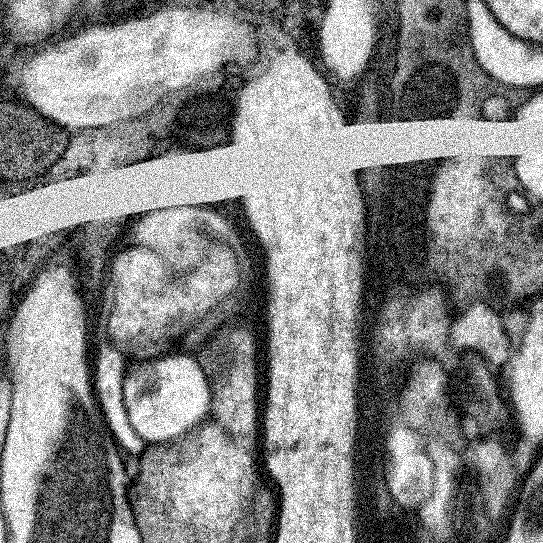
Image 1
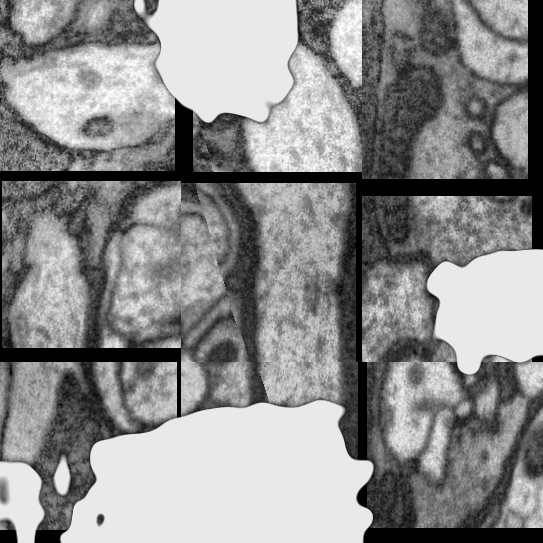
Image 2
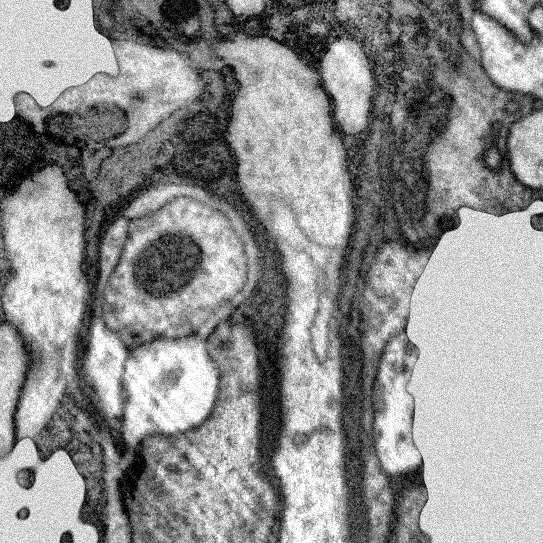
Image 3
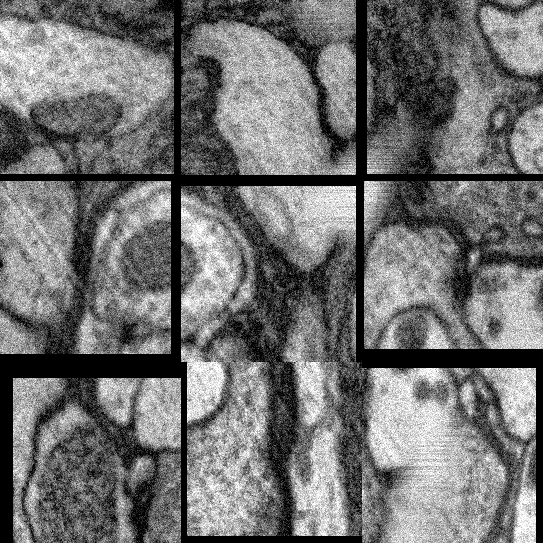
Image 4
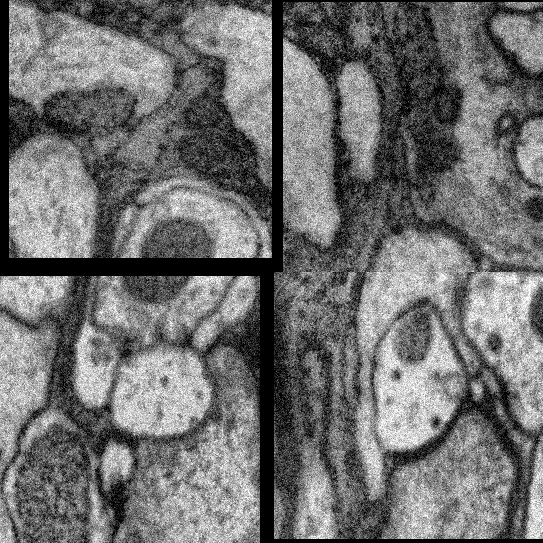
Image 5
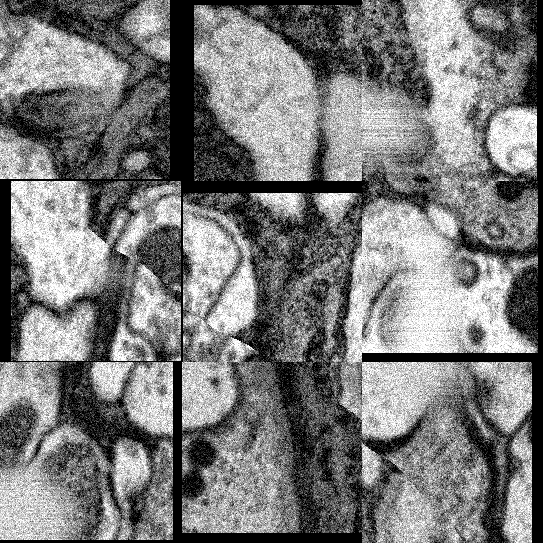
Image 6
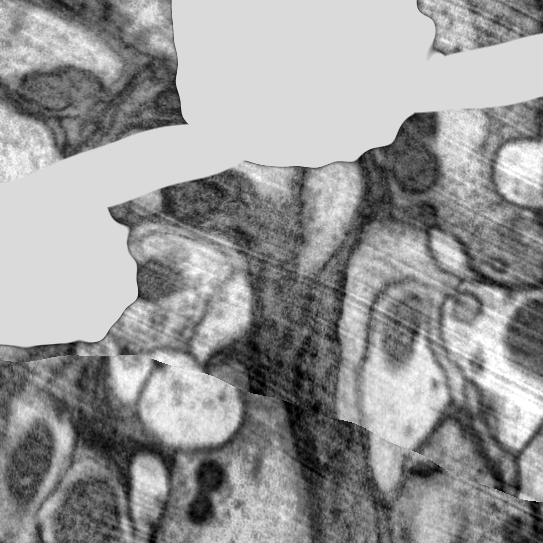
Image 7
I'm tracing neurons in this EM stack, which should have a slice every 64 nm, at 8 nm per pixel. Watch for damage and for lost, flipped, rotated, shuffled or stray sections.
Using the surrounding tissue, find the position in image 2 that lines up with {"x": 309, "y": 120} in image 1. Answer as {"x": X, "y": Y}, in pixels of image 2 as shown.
{"x": 321, "y": 119}

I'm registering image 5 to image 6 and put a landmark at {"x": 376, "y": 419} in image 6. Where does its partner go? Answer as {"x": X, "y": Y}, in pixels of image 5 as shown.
{"x": 401, "y": 423}

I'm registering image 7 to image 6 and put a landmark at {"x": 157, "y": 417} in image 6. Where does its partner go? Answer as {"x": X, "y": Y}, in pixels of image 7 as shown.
{"x": 173, "y": 430}

